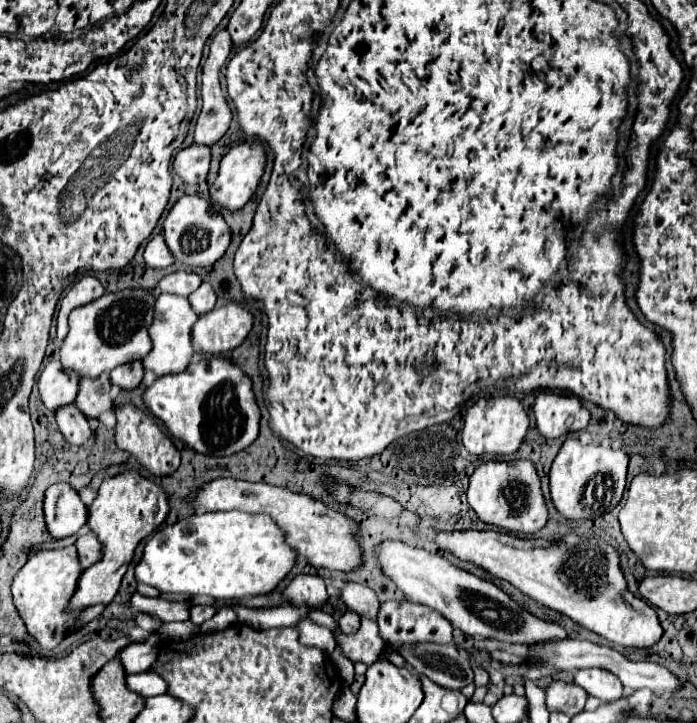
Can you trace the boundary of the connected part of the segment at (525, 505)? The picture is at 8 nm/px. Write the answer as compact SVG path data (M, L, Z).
M489 461L475 469L469 477L469 505L483 523L513 531L533 535L547 523L547 505L541 495L539 475L531 461Z

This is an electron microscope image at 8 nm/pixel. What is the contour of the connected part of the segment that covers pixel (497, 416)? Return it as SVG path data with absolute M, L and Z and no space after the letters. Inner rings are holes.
M481 397L469 407L463 425L463 445L473 455L509 455L515 453L529 429L529 417L515 397Z

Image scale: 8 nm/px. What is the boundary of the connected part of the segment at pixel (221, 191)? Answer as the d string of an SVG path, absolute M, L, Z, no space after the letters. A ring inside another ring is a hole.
M243 143L233 147L219 167L215 183L209 187L209 195L215 203L229 211L241 209L255 193L265 167L265 151L259 143Z

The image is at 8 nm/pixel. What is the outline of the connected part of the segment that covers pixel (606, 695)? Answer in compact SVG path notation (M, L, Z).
M581 669L575 675L575 683L581 685L589 695L601 701L617 701L623 695L623 683L611 671L603 669Z

